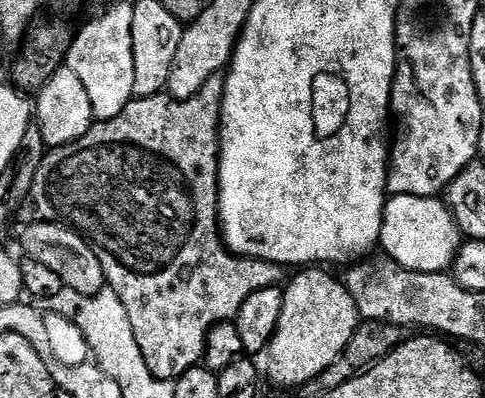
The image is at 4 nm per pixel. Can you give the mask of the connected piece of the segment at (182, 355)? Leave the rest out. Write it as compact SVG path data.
M222 73L212 75L204 87L192 99L177 101L165 92L154 97L134 97L116 115L107 121L98 121L80 139L67 145L51 148L46 158L40 163L40 171L36 171L36 179L32 183L32 191L24 199L17 220L23 226L39 225L45 221L67 226L82 236L94 249L96 259L100 259L100 267L106 276L106 285L124 303L124 311L128 311L128 323L132 323L132 335L136 335L136 343L144 355L144 369L150 377L158 377L161 381L174 381L184 371L195 368L206 356L206 337L210 328L221 321L234 321L240 307L244 307L244 299L248 295L256 295L256 291L272 289L283 284L283 266L271 261L255 261L252 257L239 257L226 248L218 223L218 134L222 128L222 100L226 78Z

